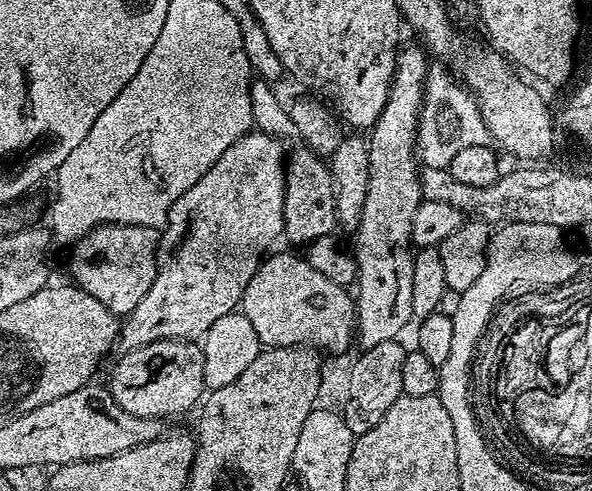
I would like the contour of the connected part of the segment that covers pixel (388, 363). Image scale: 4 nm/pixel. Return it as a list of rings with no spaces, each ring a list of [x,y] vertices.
[[[392,339],[382,341],[380,345],[371,345],[371,349],[361,351],[349,371],[349,396],[345,399],[343,414],[347,421],[347,429],[356,437],[367,433],[367,429],[375,429],[379,421],[383,421],[383,413],[399,401],[403,389],[403,357],[406,344]]]

